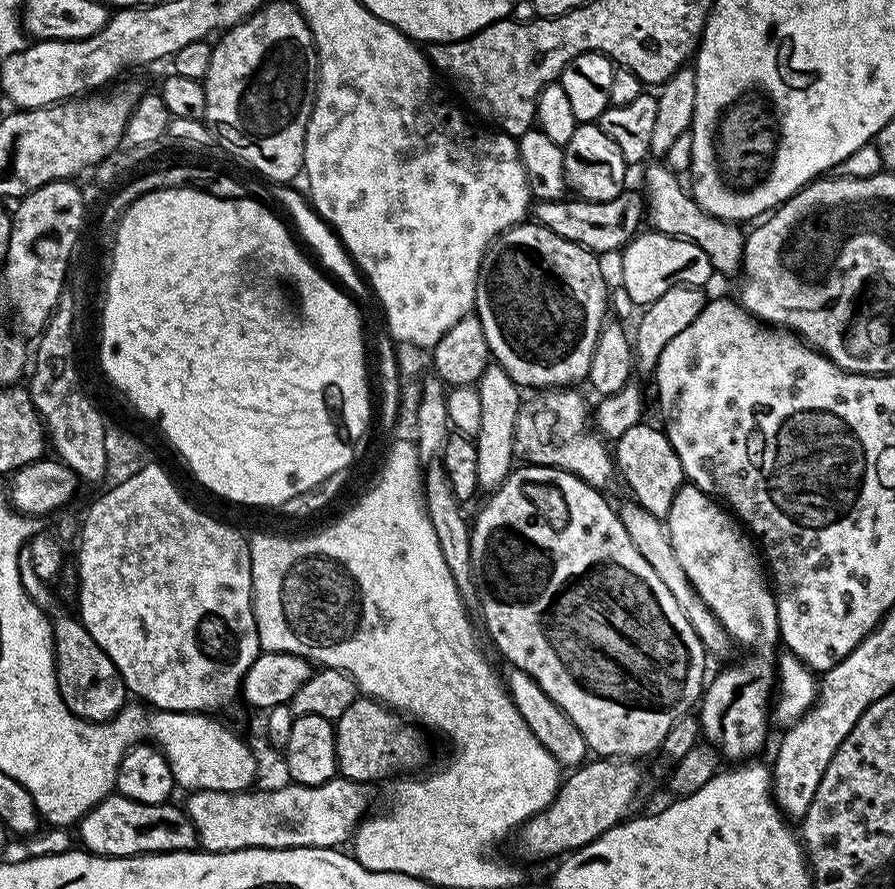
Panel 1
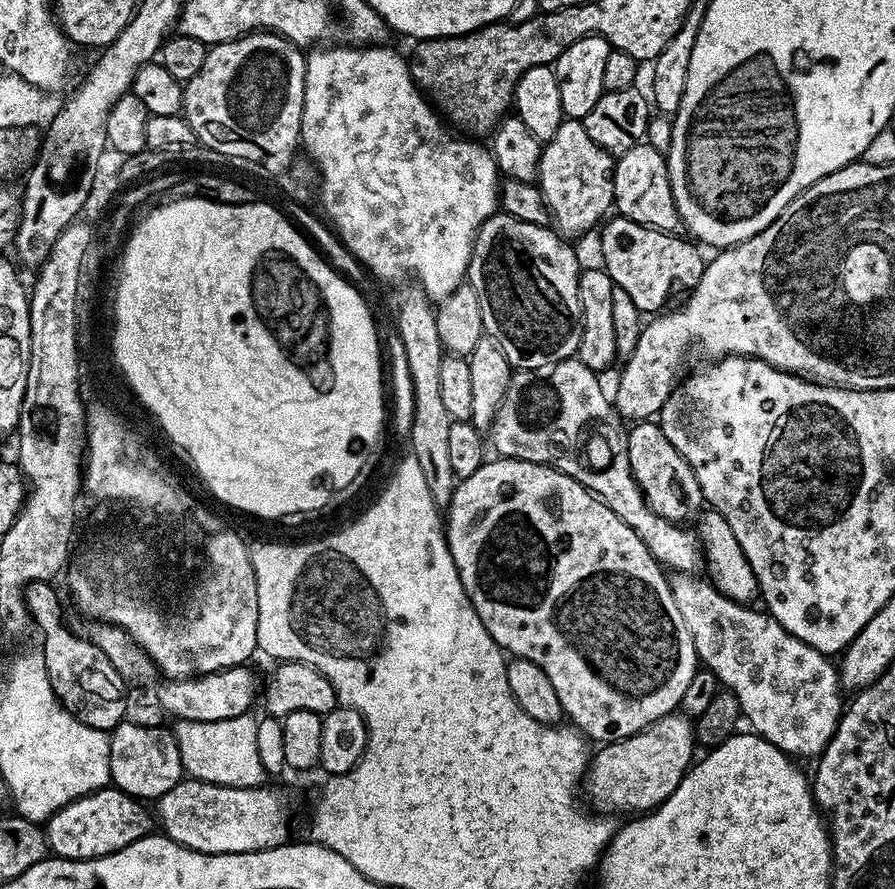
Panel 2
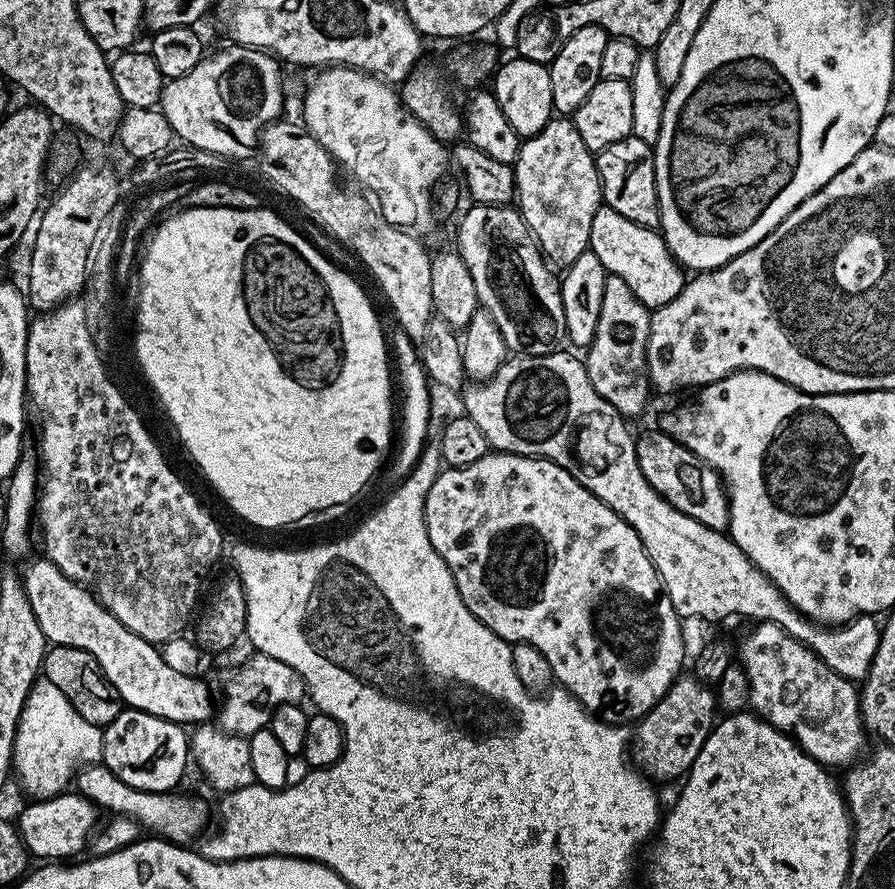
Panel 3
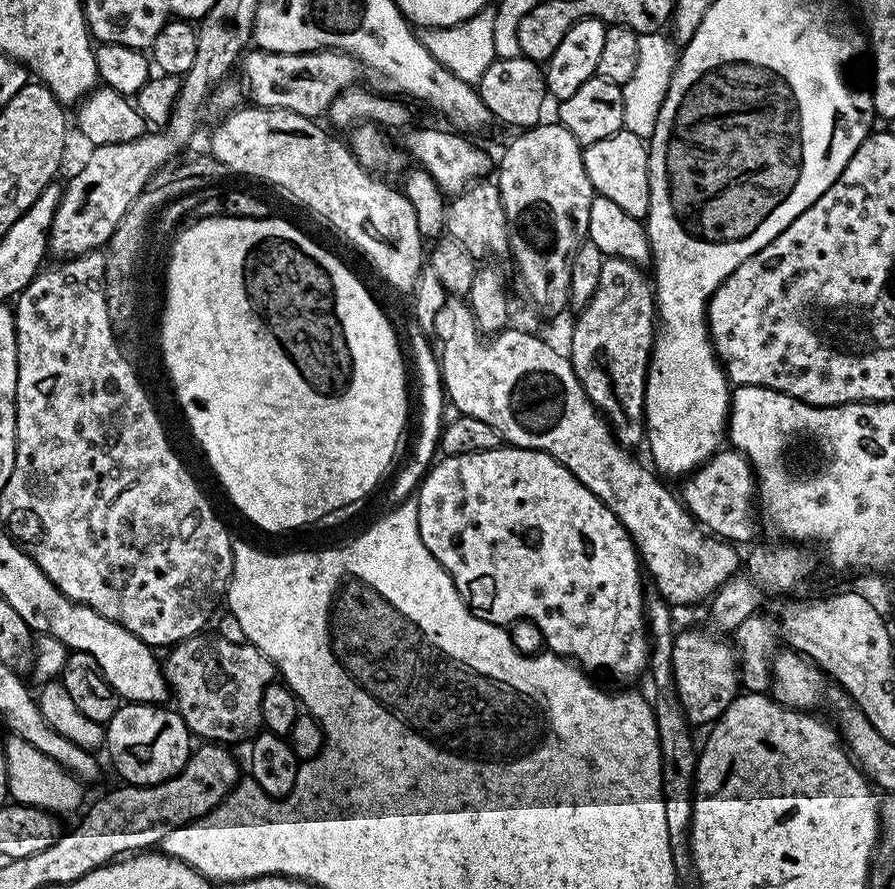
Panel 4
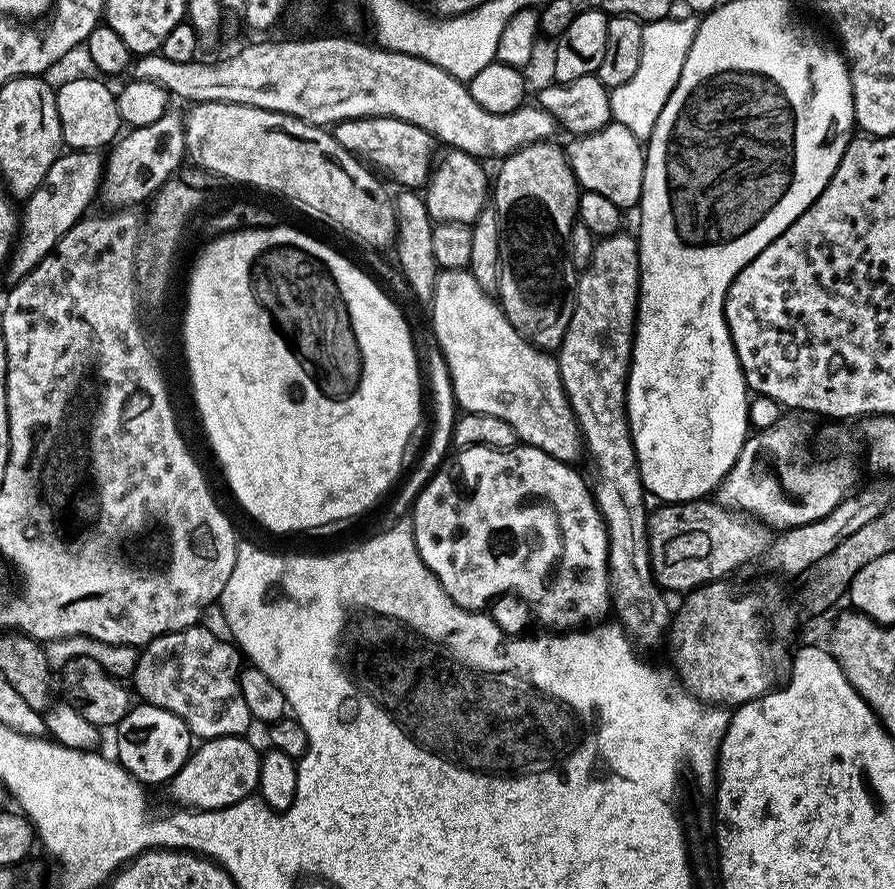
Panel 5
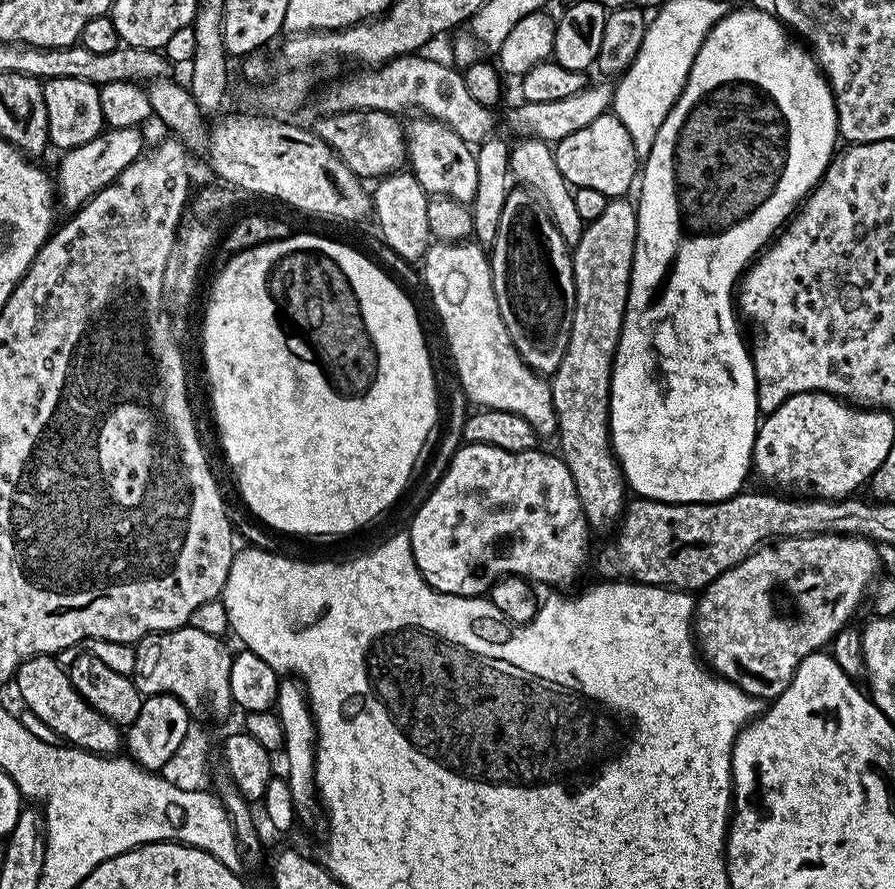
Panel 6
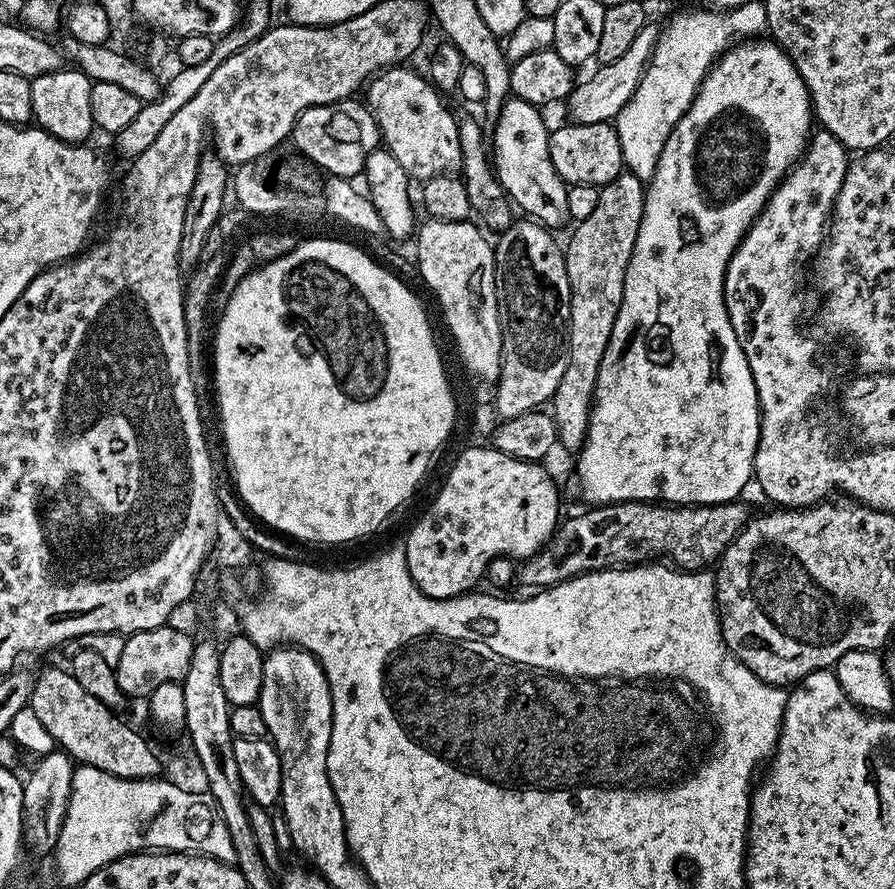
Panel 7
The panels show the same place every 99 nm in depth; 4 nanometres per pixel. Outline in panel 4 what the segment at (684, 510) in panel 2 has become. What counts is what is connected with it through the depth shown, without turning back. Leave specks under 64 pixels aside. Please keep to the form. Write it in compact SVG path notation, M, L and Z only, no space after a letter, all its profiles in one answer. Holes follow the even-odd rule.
M735 450L724 451L717 451L716 455L711 456L683 481L682 503L691 512L693 520L713 537L741 546L755 534L758 525L754 515L756 477L752 465L743 454Z

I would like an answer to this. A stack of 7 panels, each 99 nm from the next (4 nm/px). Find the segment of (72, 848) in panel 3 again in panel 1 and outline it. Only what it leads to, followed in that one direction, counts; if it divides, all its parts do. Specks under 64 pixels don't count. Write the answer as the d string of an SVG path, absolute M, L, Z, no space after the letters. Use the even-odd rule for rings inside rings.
M113 794L98 802L78 822L78 844L85 852L93 856L111 858L114 856L149 856L152 852L191 852L197 847L196 831L183 807L175 808L175 803L151 804L134 802L130 798Z

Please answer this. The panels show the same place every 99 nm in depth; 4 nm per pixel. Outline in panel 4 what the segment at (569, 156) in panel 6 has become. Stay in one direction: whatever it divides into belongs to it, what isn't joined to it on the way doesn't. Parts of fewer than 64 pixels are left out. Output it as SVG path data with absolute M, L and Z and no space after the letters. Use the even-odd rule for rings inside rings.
M626 131L615 132L602 142L594 142L583 149L586 178L590 178L593 193L610 198L614 206L622 206L626 214L643 221L650 206L650 178L648 177L648 144L640 136Z

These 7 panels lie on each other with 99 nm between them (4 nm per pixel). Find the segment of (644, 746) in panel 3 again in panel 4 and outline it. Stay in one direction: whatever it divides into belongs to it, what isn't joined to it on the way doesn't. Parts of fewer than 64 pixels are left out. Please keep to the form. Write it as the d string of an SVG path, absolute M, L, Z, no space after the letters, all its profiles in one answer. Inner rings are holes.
M711 631L705 632L684 632L675 637L672 642L672 688L685 714L688 715L689 725L696 724L711 725L723 716L724 711L734 702L741 691L740 670L738 667L737 653L733 645L727 644L727 639L713 634Z

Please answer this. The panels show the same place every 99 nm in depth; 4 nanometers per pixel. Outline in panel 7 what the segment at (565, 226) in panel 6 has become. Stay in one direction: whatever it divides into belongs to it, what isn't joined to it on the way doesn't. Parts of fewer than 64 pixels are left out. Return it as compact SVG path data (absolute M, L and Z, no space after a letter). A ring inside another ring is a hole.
M509 98L490 132L490 156L500 185L513 205L519 211L521 208L525 217L543 224L549 230L557 230L570 220L566 206L569 185L564 183L558 170L554 170L554 162L550 162L550 128L544 125L540 112L541 109L535 104Z

